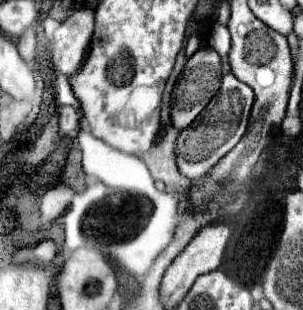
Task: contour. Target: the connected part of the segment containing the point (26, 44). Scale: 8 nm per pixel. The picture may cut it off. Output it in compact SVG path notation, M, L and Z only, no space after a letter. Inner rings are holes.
M28 28L18 40L16 40L18 52L24 58L24 62L32 62L34 60L34 48L36 48L36 32L32 28Z

